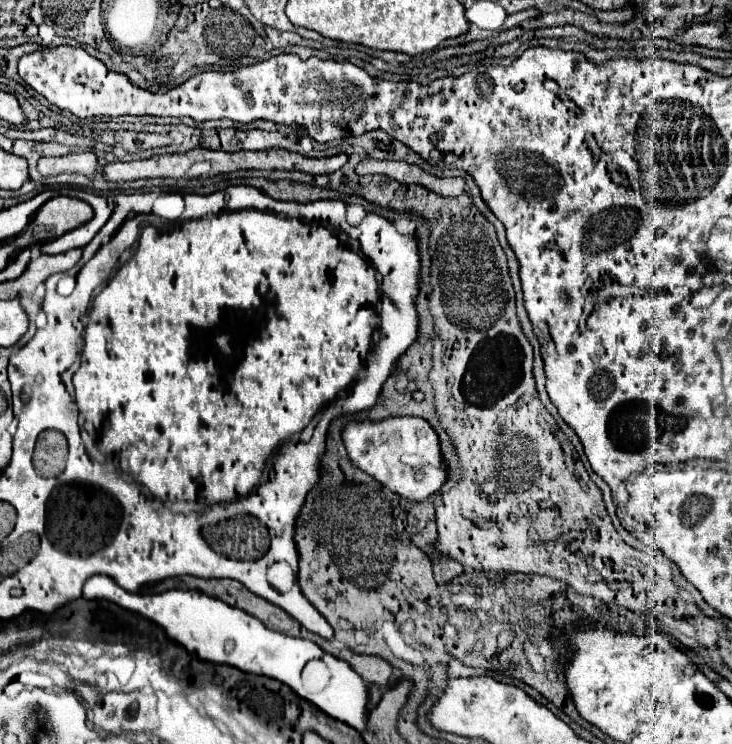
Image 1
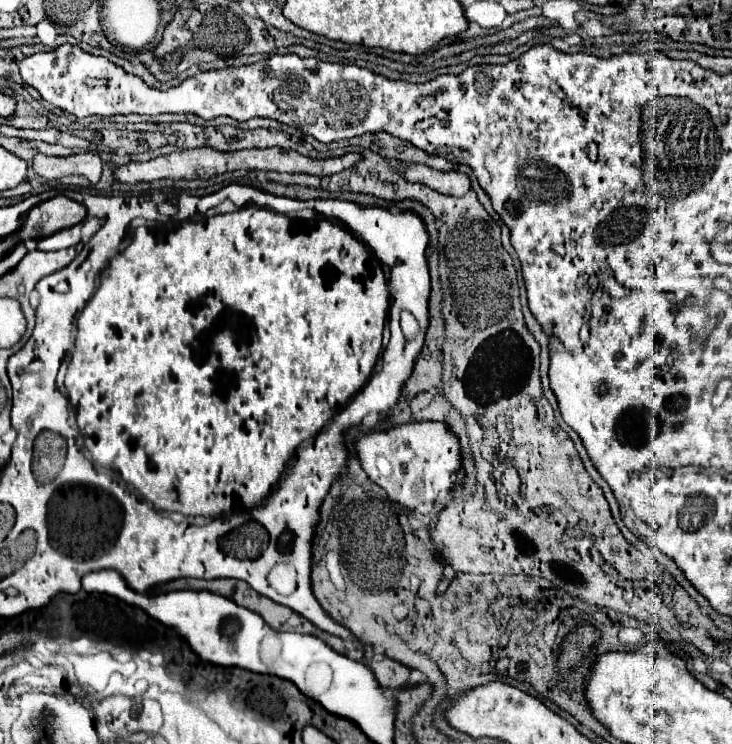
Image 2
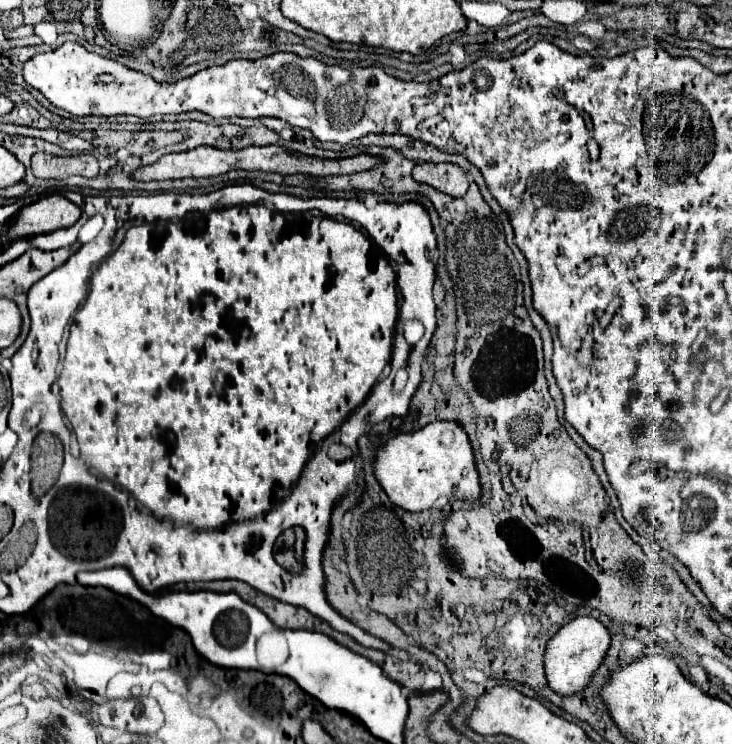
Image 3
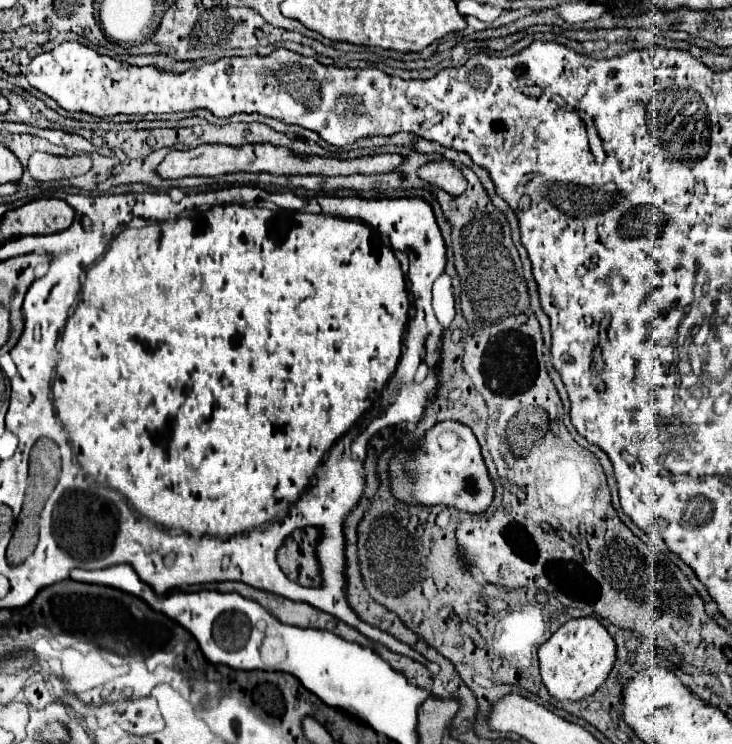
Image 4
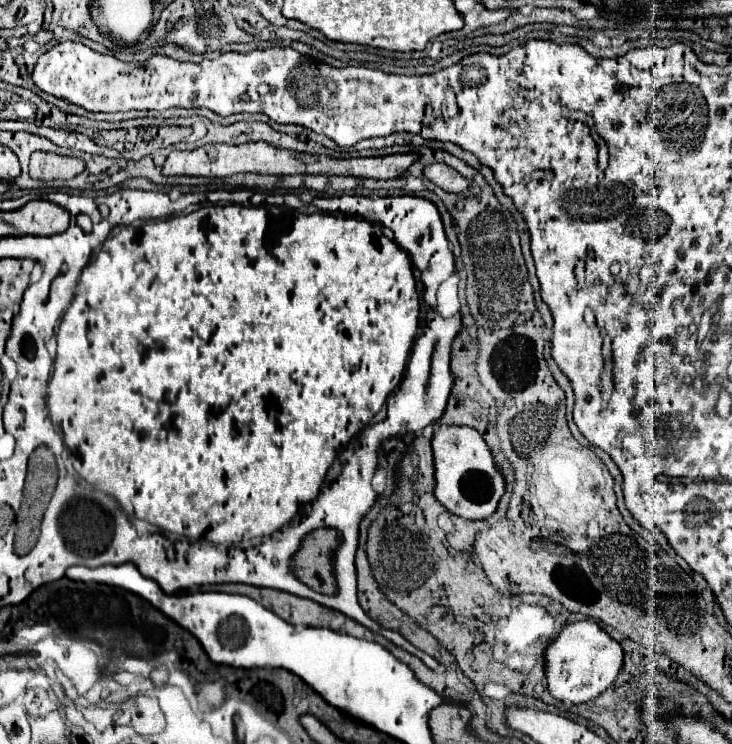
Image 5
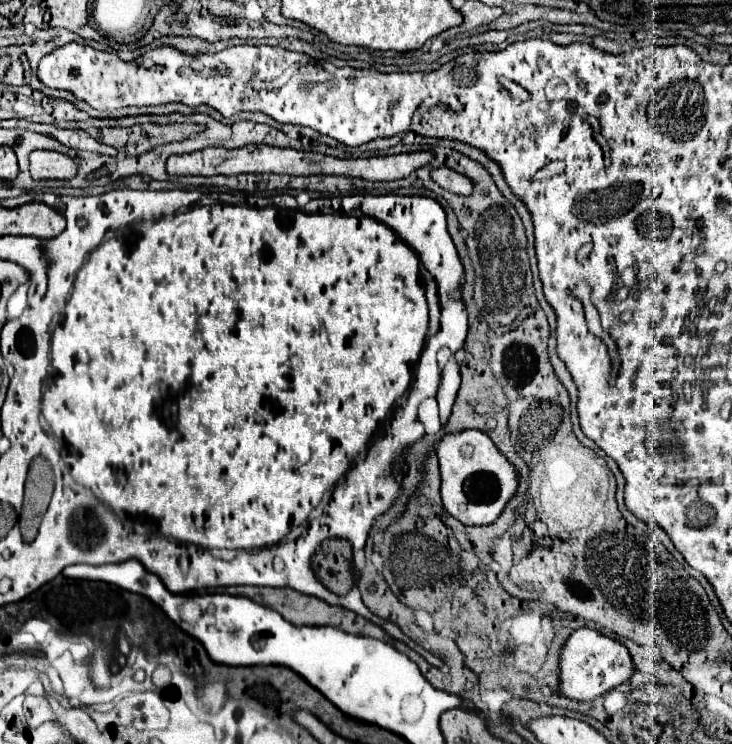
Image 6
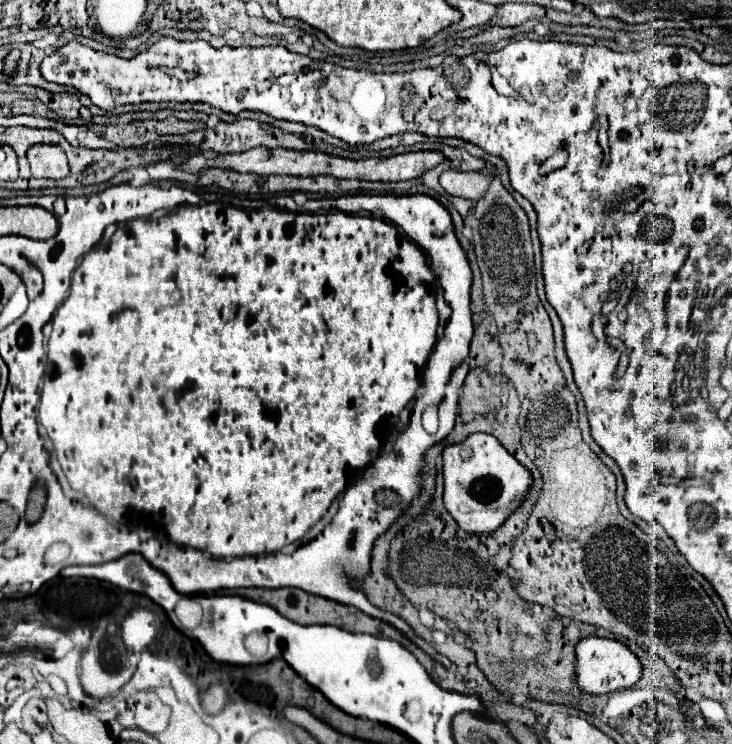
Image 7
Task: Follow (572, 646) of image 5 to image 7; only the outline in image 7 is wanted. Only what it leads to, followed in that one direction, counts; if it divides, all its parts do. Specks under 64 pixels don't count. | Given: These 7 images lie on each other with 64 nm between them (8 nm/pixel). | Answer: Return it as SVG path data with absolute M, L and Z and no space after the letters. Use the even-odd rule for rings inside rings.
M584 636L578 640L576 648L576 662L574 662L574 678L580 692L586 694L608 694L620 688L634 686L642 676L640 660L618 640L612 638L598 638L598 636Z

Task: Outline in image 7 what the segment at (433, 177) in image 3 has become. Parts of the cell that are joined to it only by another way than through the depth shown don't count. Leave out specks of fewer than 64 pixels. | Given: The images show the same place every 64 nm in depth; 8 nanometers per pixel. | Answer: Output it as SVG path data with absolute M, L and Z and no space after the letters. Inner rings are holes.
M488 166L484 174L478 174L478 172L464 172L462 174L456 170L446 170L440 176L440 186L452 196L478 200L480 196L484 196L484 190L488 188L488 180L492 176L496 176L492 166Z

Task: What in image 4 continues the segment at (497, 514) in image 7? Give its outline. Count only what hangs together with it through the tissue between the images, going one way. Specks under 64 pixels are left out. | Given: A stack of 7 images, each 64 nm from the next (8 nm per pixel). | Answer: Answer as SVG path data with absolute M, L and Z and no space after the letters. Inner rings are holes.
M438 422L426 430L414 450L396 450L390 458L388 476L392 496L406 506L444 504L470 514L482 514L490 506L494 494L476 436L460 422Z

